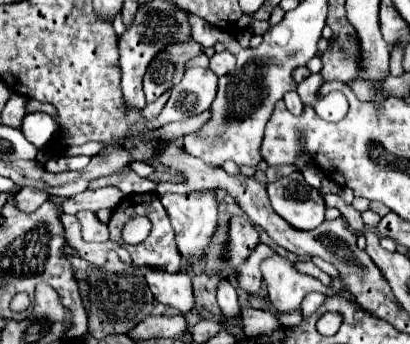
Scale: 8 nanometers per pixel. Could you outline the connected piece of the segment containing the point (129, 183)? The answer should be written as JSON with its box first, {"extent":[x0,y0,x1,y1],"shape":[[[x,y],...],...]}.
{"extent":[90,169,156,193],"shape":[[[126,169],[118,175],[112,175],[112,177],[102,177],[102,179],[96,179],[90,183],[90,189],[98,189],[98,187],[106,187],[106,185],[112,185],[112,187],[118,187],[122,193],[150,193],[154,191],[156,183],[154,181],[148,181],[148,179],[142,179],[138,177],[132,169]]]}

